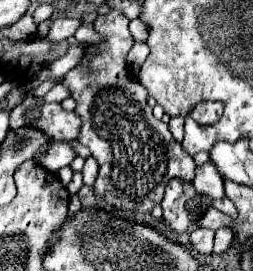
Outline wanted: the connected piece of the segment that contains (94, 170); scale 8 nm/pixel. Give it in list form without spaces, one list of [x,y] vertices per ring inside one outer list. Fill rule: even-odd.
[[[88,157],[86,163],[84,163],[84,169],[82,169],[82,175],[84,175],[84,185],[92,187],[94,181],[96,181],[96,175],[98,175],[98,163],[94,157]]]

